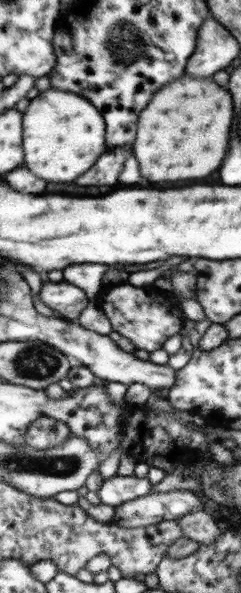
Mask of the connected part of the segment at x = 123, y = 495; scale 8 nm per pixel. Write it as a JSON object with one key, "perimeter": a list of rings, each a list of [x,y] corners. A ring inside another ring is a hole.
{"perimeter":[[[115,475],[110,479],[103,479],[101,483],[102,486],[97,490],[100,502],[114,508],[124,502],[150,494],[152,486],[148,477],[138,478],[136,476]]]}

